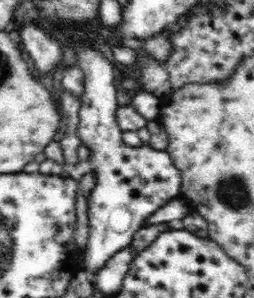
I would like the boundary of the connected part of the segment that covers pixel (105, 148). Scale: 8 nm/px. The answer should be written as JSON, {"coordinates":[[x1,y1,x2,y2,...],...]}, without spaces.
{"coordinates":[[75,42,75,59,77,66,83,71,84,82,83,94,81,94,81,106,78,112,79,124,77,124,77,137,79,141,89,150,90,172,95,178,91,193,87,196,88,202,88,234,87,246,84,250,83,265,85,271,94,274,95,270,100,270,105,266,105,262,120,250,131,245,131,241,136,232,143,228,143,224,150,220,150,216,165,205,169,200,181,196,182,174,176,168,171,155,161,150,153,149,150,145,133,147,123,141,123,130,116,122,116,110,118,108,117,90,115,90,115,76,113,75,113,64,103,54,84,44]]}

